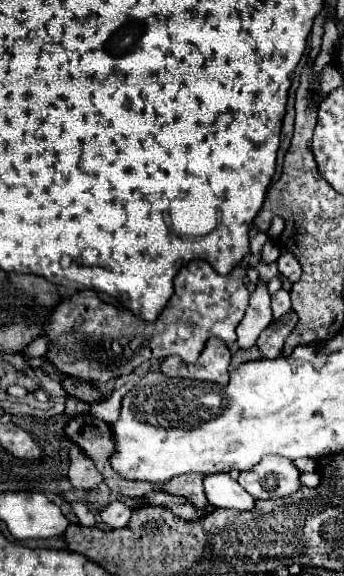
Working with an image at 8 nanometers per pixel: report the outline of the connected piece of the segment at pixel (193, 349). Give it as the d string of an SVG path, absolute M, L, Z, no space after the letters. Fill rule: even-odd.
M201 259L189 261L185 267L179 269L179 273L175 277L175 293L169 299L169 303L165 305L165 309L161 311L161 315L157 317L157 321L153 321L153 323L141 321L139 317L133 317L129 311L125 311L121 307L103 303L95 291L79 291L67 299L61 299L57 303L57 307L53 309L53 315L45 321L45 331L43 331L43 337L49 341L49 349L51 349L51 365L59 373L73 377L77 381L107 383L117 377L129 375L137 365L141 365L149 359L165 359L165 357L177 355L183 361L193 363L199 357L199 353L209 337L219 337L227 345L237 339L235 327L243 319L245 309L249 305L249 291L243 285L245 275L247 275L247 267L241 267L241 265L237 265L229 275L219 275L207 261L201 261ZM181 325L195 325L189 339L179 337L177 329Z

